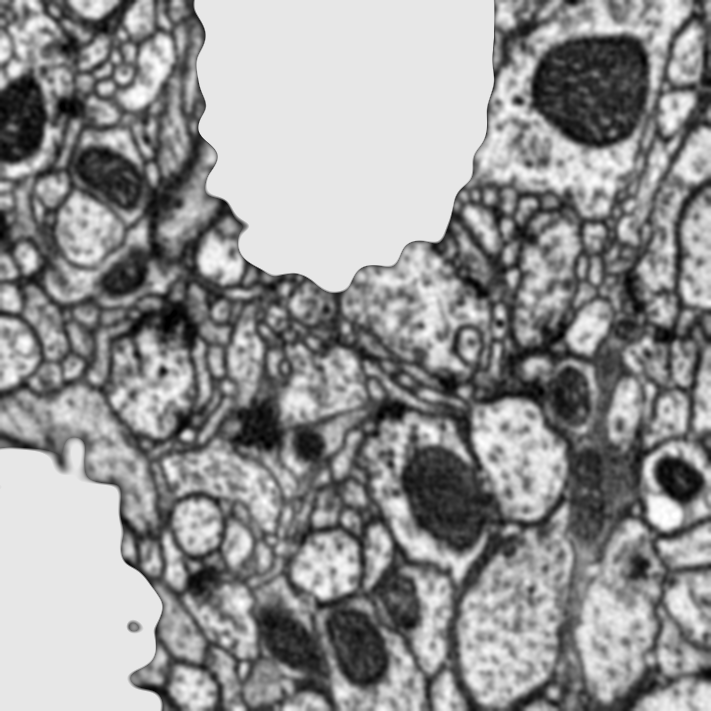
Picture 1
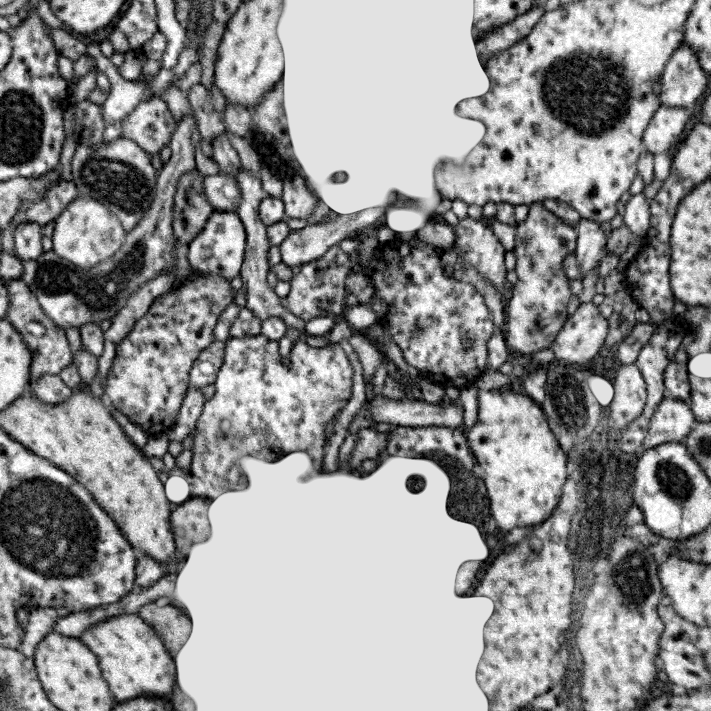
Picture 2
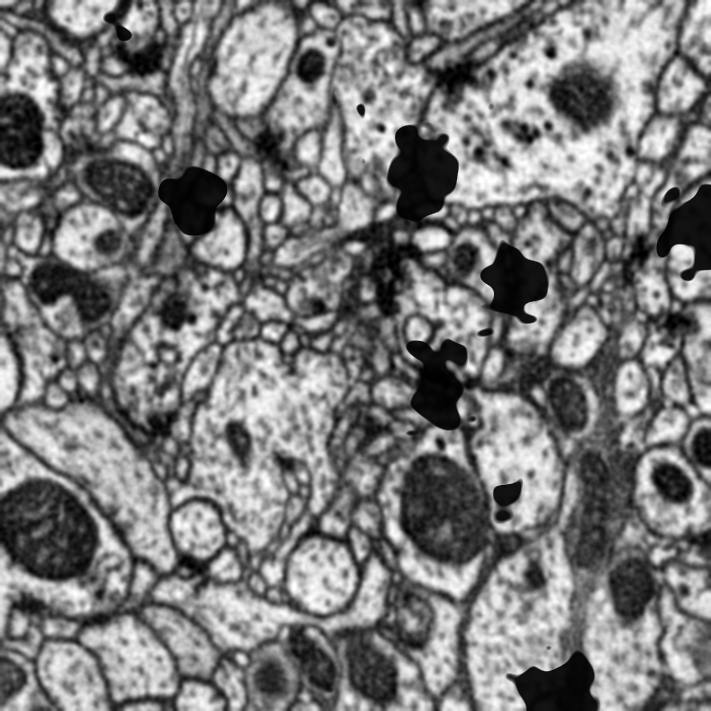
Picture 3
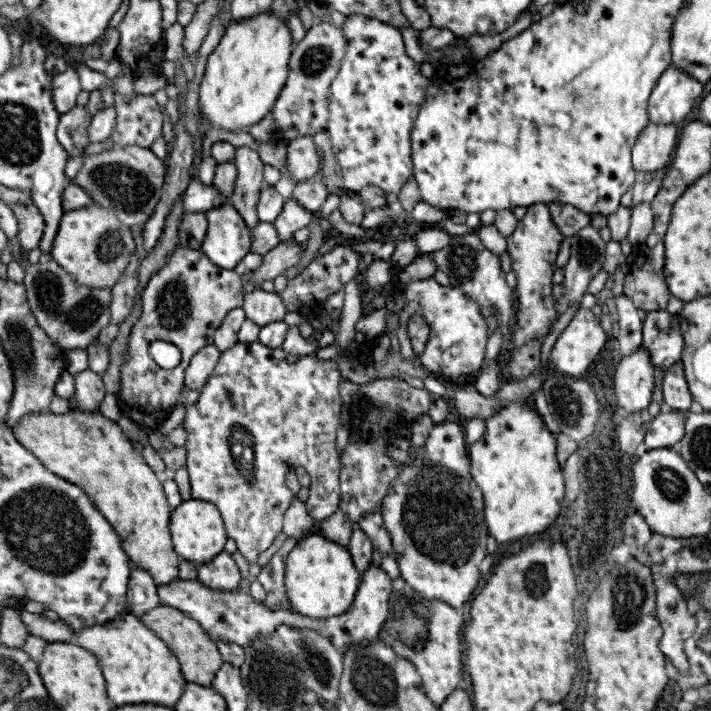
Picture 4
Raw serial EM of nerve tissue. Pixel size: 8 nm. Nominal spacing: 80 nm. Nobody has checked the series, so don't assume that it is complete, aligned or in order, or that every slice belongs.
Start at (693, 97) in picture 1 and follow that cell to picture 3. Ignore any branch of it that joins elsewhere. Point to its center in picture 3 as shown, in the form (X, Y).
(659, 137)

